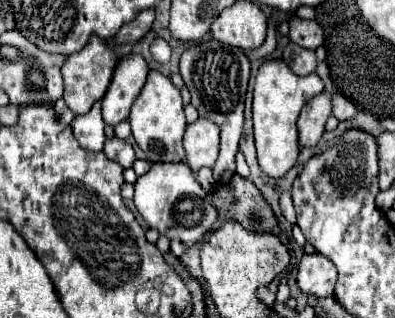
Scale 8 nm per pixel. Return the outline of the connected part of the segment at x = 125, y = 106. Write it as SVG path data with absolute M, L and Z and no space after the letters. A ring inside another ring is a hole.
M127 54L117 62L113 80L101 100L105 124L117 126L129 116L129 108L135 96L139 96L147 72L149 66L141 54Z

